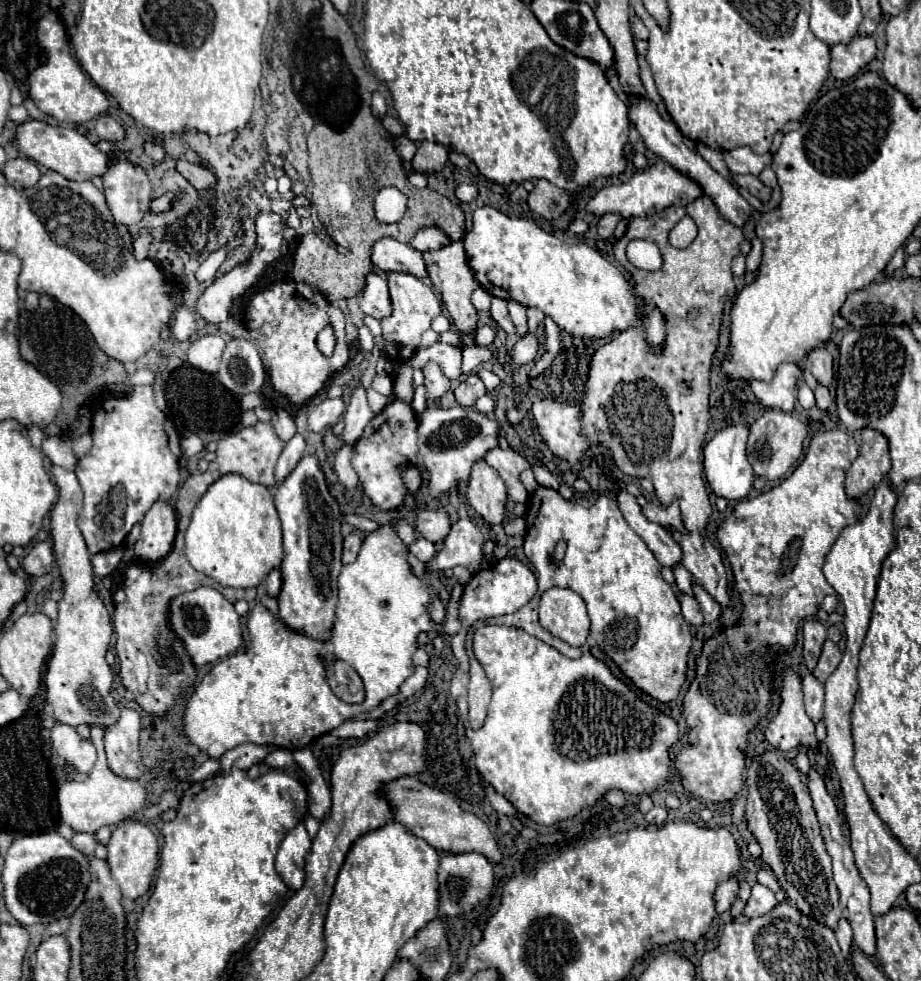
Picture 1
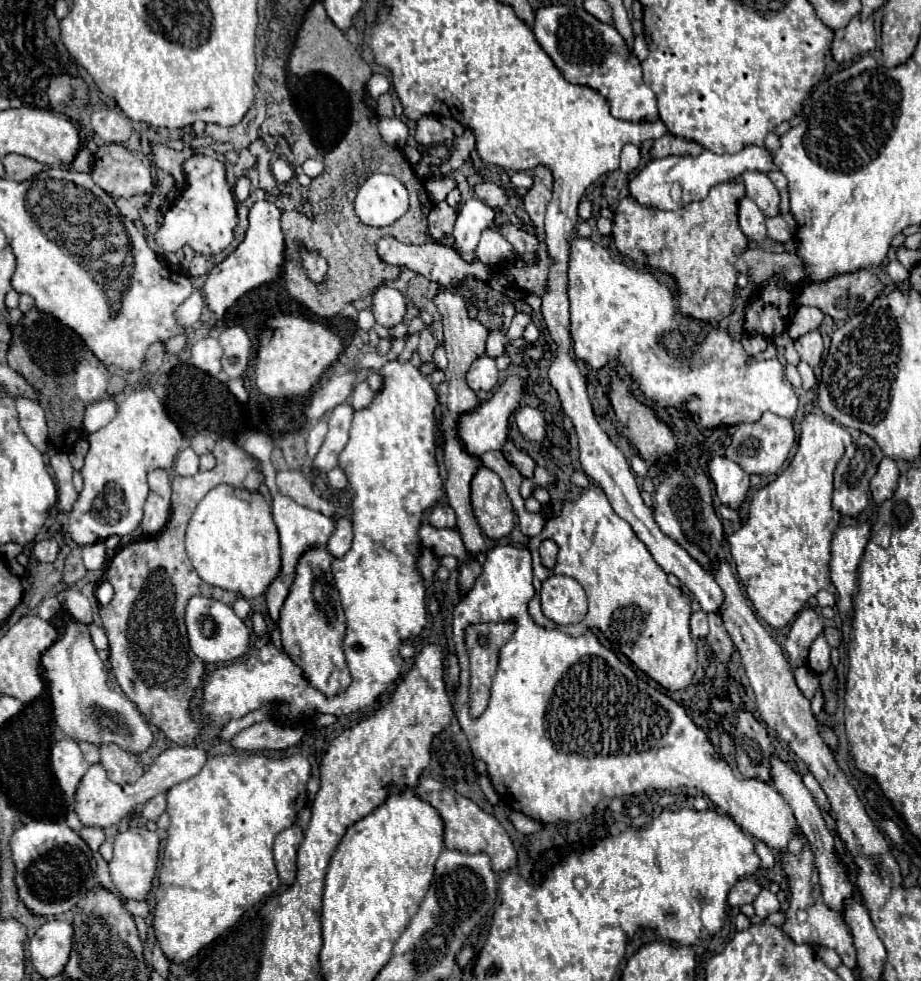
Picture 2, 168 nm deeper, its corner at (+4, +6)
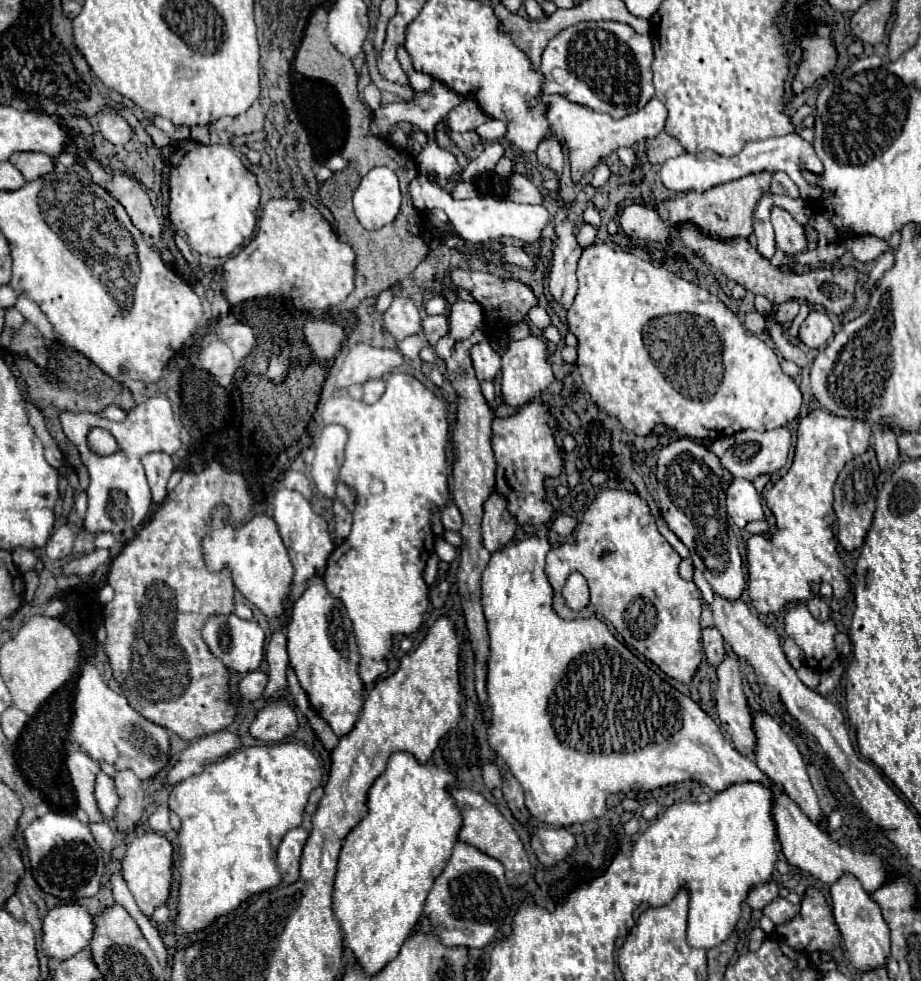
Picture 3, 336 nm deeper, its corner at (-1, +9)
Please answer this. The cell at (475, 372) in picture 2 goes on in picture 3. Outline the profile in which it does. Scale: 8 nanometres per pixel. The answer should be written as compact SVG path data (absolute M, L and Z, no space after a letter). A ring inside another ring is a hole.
M489 342L471 346L471 360L479 380L493 380L501 370L501 356L491 348Z

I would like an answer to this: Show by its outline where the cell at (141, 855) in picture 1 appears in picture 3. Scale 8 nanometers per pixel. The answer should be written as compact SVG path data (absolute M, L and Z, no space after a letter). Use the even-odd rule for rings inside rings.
M145 832L137 836L129 846L127 854L121 862L123 866L123 878L131 890L131 894L137 900L137 906L145 916L151 918L153 910L161 904L167 902L169 898L169 888L171 888L171 876L173 876L173 846L171 842L155 832Z

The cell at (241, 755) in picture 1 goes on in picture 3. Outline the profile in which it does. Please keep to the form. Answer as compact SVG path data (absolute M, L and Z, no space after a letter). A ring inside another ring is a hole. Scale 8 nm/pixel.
M287 698L271 700L251 724L251 736L263 742L279 742L297 730L297 716Z

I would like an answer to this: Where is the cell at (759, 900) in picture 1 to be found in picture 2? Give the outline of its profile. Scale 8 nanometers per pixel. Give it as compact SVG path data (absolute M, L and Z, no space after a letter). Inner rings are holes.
M762 889L760 893L758 893L758 897L754 899L754 911L756 911L756 915L758 917L766 917L768 913L774 913L776 909L780 909L780 903L776 901L776 895L770 891L770 889Z

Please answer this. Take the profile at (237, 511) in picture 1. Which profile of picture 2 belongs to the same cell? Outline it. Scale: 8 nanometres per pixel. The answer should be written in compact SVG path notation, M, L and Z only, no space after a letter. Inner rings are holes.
M232 485L208 491L188 523L186 555L206 583L236 591L246 599L262 595L280 573L280 541L268 499L260 491Z

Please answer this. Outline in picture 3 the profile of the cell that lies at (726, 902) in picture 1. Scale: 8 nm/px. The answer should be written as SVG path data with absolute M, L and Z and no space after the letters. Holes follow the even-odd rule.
M765 882L761 886L755 886L749 896L747 896L747 904L753 910L763 910L771 900L779 898L779 888L775 882Z

